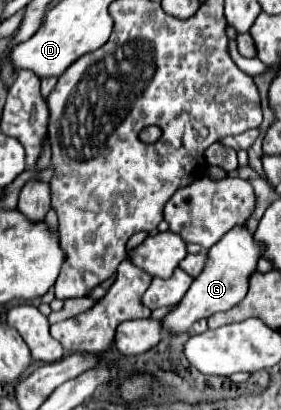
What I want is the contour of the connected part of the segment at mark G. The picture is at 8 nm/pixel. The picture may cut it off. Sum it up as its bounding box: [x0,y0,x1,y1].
[161,227,259,335]

